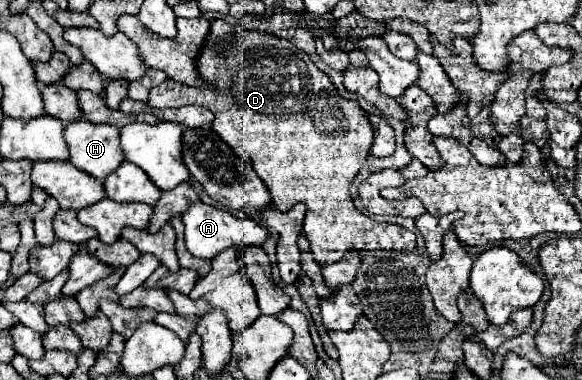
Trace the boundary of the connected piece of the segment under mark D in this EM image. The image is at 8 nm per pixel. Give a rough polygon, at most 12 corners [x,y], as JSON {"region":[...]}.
{"region":[[218,18],[154,108],[200,104],[318,264],[412,250],[354,208],[372,128],[308,54]]}

